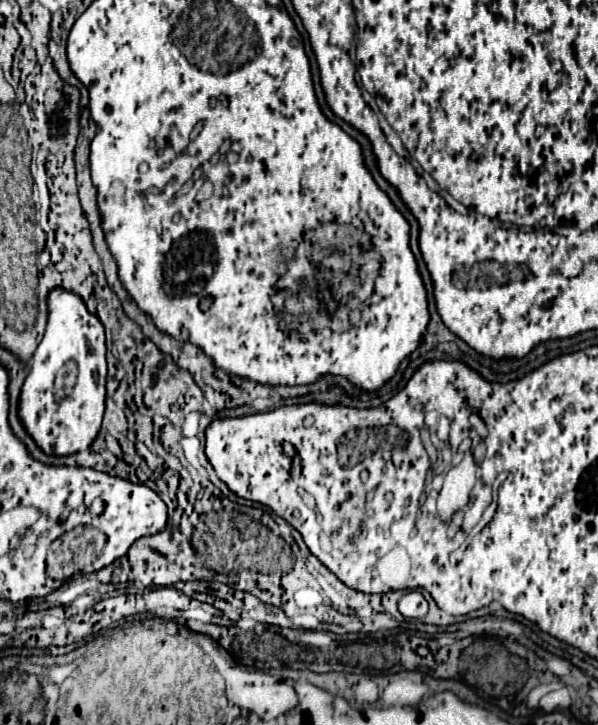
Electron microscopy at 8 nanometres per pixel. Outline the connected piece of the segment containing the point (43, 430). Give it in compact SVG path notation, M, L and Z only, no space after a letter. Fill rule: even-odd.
M52 289L48 293L46 333L30 359L30 373L28 373L22 393L20 393L20 405L18 405L20 421L24 423L26 431L34 437L34 441L42 447L42 451L48 455L52 455L52 453L54 455L72 455L82 449L88 449L100 431L104 399L106 399L104 385L106 385L106 339L104 339L102 321L98 321L98 317L94 317L86 309L86 303L76 293L70 293L68 289ZM68 359L74 359L78 363L78 379L76 379L72 393L68 397L64 397L62 401L56 401L54 399L54 375Z

